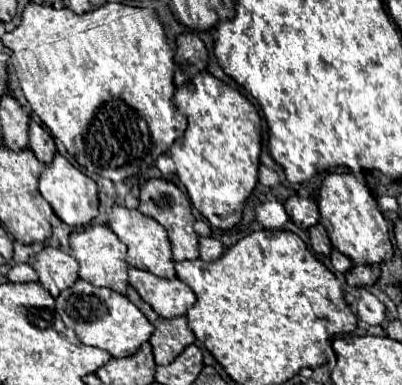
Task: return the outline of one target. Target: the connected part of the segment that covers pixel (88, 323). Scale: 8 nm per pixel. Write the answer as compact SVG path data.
M78 280L72 288L64 290L56 298L56 312L60 314L64 324L76 332L82 344L102 348L112 358L132 356L144 342L148 342L154 332L154 326L126 296L116 294L108 288L96 288L86 280Z

